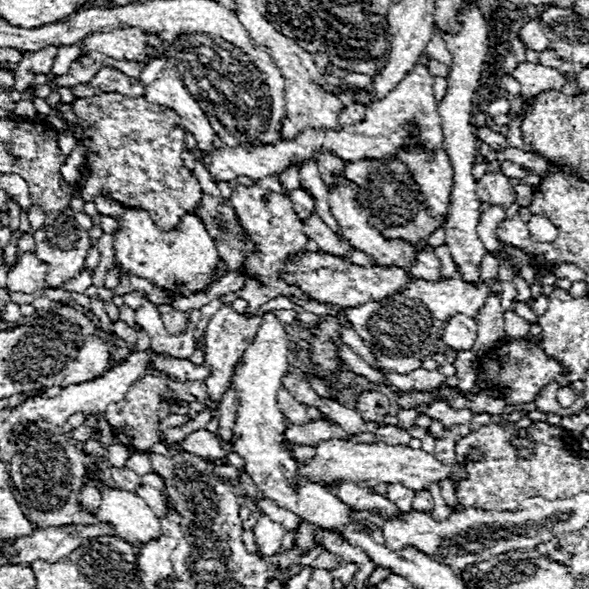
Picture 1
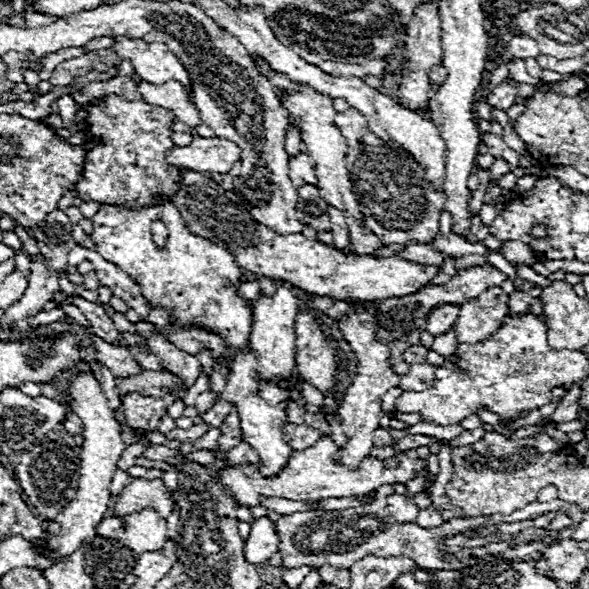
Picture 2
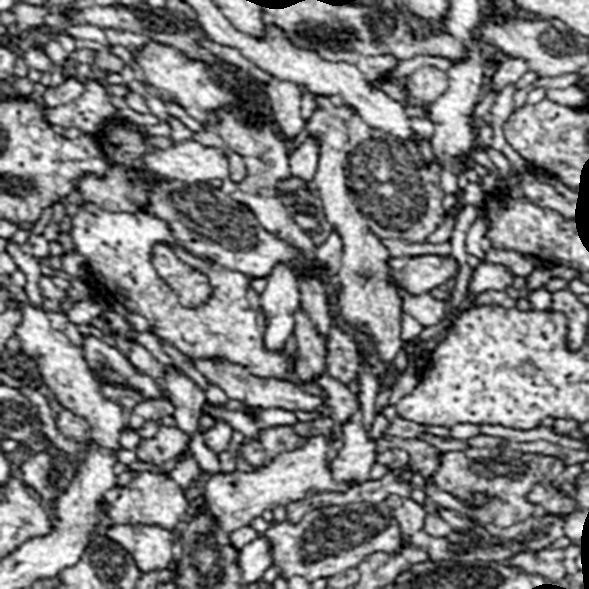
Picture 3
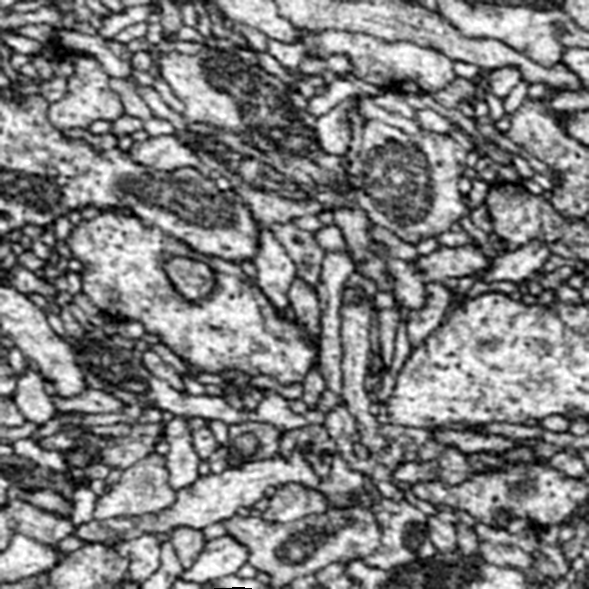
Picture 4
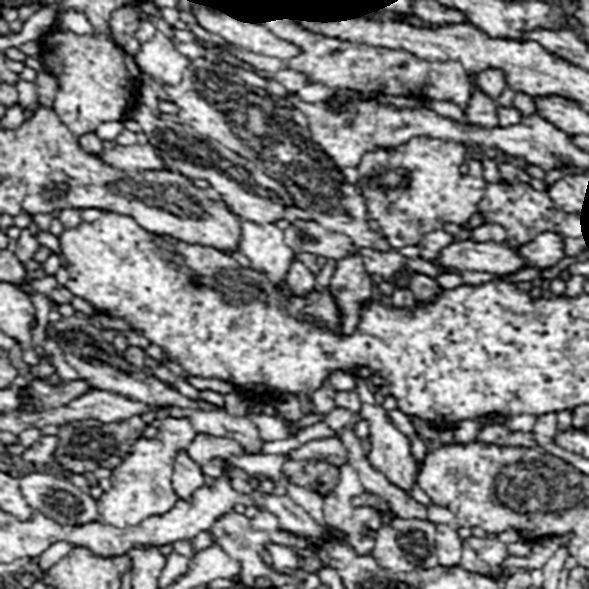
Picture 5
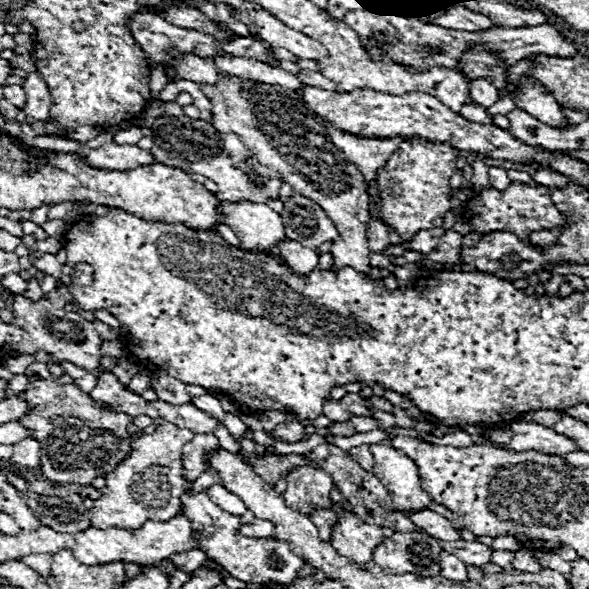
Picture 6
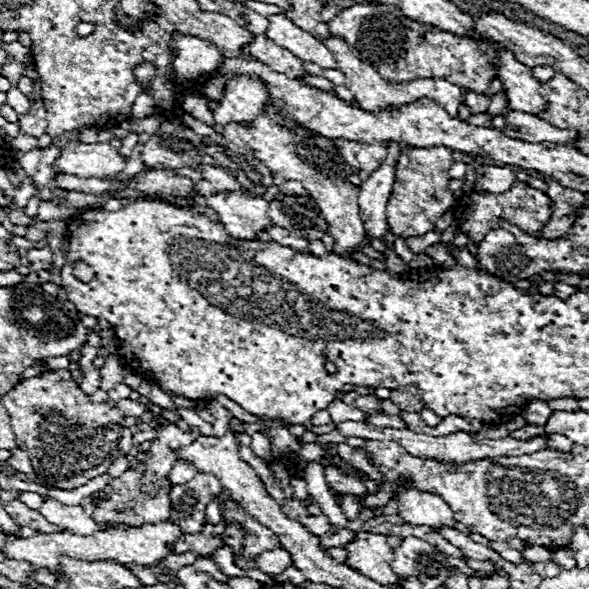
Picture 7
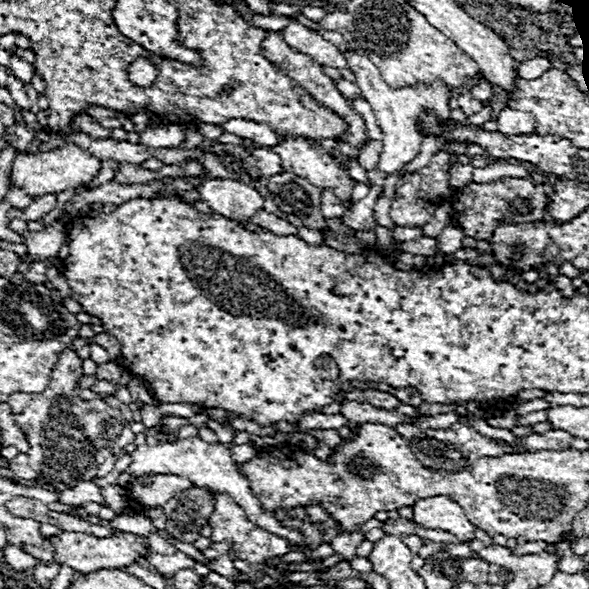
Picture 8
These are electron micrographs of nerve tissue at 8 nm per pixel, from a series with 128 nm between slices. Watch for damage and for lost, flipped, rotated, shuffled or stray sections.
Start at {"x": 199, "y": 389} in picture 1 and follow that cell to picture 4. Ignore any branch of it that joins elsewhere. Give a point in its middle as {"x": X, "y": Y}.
{"x": 96, "y": 403}

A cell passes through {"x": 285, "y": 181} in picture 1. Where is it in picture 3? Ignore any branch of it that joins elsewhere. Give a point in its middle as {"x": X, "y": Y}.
{"x": 286, "y": 99}

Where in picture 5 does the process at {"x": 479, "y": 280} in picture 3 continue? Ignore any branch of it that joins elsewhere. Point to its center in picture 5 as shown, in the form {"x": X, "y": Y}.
{"x": 546, "y": 250}

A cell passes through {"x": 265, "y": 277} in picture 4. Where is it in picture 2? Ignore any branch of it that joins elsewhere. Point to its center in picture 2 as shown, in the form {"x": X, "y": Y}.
{"x": 258, "y": 385}

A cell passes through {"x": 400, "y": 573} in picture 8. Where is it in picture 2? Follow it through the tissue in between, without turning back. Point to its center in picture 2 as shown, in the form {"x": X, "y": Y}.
{"x": 360, "y": 413}

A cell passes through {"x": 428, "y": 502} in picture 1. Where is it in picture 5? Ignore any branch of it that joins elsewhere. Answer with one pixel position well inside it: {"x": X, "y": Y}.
{"x": 449, "y": 546}

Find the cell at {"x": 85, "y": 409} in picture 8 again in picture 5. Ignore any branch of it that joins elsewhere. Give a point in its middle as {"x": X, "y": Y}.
{"x": 82, "y": 447}

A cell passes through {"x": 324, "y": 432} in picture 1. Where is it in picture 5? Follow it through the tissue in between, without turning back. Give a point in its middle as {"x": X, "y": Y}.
{"x": 220, "y": 423}

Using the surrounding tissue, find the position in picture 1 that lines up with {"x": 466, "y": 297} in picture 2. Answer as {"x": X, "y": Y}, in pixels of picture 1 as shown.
{"x": 467, "y": 299}

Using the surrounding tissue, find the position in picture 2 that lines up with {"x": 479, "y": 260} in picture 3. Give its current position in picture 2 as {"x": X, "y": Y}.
{"x": 483, "y": 255}

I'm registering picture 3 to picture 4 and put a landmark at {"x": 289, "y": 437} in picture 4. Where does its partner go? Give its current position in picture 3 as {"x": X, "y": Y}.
{"x": 297, "y": 442}

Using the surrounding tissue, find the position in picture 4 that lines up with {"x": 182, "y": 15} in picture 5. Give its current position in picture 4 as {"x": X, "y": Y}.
{"x": 201, "y": 6}

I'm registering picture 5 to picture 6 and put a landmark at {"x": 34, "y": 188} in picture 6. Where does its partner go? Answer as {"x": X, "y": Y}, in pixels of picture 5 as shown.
{"x": 31, "y": 186}

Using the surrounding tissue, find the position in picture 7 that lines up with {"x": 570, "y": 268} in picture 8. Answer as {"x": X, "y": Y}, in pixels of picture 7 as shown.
{"x": 567, "y": 275}

